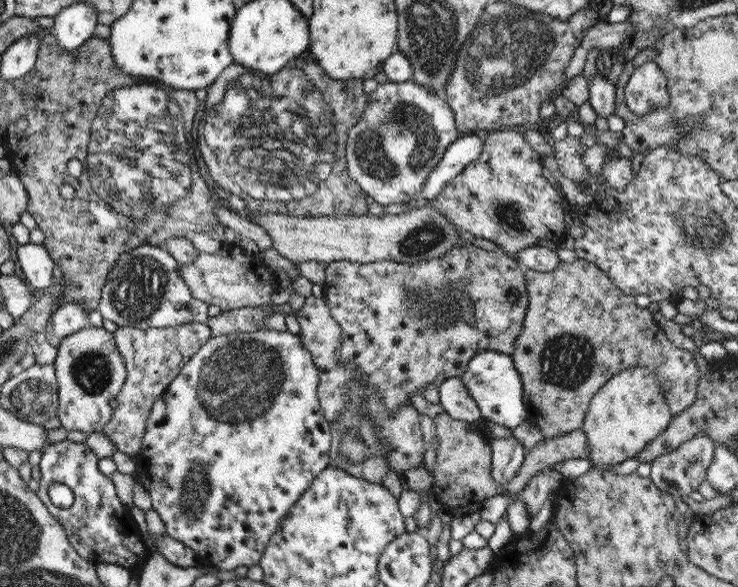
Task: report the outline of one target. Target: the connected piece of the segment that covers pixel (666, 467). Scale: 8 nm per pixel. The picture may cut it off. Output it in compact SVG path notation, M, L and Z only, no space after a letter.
M696 433L692 439L680 444L676 450L655 458L650 478L664 492L675 496L689 496L707 477L707 470L712 466L714 449L717 447L708 433Z

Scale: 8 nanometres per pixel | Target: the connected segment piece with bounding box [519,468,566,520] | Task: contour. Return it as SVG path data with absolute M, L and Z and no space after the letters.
M547 468L526 483L524 490L521 490L519 496L524 499L524 503L528 507L530 520L538 514L548 496L553 491L556 491L560 482L565 479L560 472L556 472L552 468Z

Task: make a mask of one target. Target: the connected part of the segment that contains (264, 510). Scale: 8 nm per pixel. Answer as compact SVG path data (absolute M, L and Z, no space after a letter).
M267 329L232 333L211 338L204 343L152 405L142 439L136 476L138 482L142 483L150 493L152 509L158 512L164 522L166 534L188 548L192 548L197 554L200 565L234 571L238 566L249 567L259 564L267 542L277 532L277 526L280 526L282 518L288 514L312 481L329 467L329 452L333 436L330 434L331 424L326 420L317 397L319 380L318 367L314 364L310 351L303 345L299 334Z

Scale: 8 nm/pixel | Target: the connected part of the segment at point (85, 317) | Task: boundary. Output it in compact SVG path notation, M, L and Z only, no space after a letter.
M78 302L60 303L55 307L55 313L52 315L50 332L52 332L52 338L54 340L50 340L49 343L54 348L58 348L58 344L66 336L71 336L78 332L78 330L90 327L89 313Z

